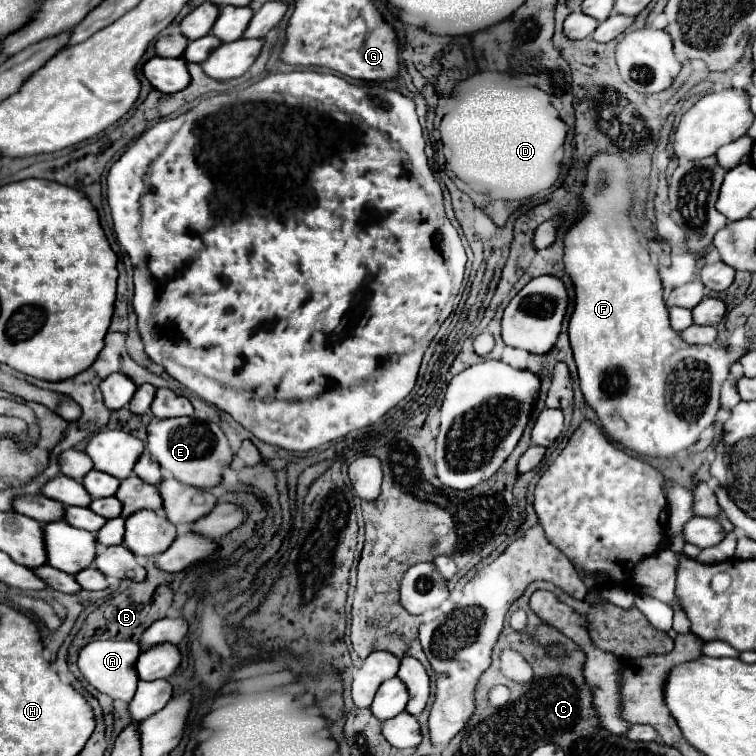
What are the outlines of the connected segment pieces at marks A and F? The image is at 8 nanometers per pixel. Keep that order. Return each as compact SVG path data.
M96 640L86 644L80 654L78 654L78 668L82 672L82 676L100 692L108 694L114 700L122 700L122 702L130 702L134 698L136 692L136 682L138 682L138 674L136 674L136 658L140 654L140 646L136 642L130 640Z
M598 154L588 164L586 186L582 190L586 214L564 236L564 266L576 284L576 306L568 332L582 394L598 414L604 432L636 454L670 458L694 446L700 434L714 424L720 408L720 386L730 366L752 348L752 338L746 338L744 346L734 354L728 348L690 346L672 330L658 270L630 220L628 176L628 166L618 154Z

